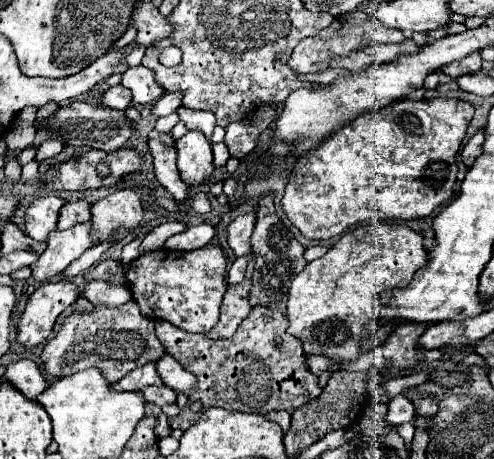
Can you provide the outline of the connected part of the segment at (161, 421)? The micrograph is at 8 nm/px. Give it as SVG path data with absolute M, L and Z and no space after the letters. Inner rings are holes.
M163 412L159 414L154 432L158 438L165 438L171 435L172 429L168 424L168 417Z

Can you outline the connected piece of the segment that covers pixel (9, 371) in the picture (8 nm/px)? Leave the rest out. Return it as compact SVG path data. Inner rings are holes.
M18 360L6 366L4 382L12 384L16 390L20 390L30 400L36 400L36 396L42 394L48 386L38 364L34 364L32 360Z

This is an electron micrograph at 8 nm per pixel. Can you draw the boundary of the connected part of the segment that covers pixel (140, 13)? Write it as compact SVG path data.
M138 2L136 4L136 12L132 12L132 26L138 30L136 42L144 44L144 46L150 46L154 40L164 38L164 36L168 36L172 32L172 24L166 20L166 16L162 16L158 12L158 8L152 6L152 2Z

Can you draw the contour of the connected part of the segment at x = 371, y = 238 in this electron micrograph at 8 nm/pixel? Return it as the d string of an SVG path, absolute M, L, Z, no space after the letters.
M381 222L364 224L346 232L322 258L308 262L306 268L294 278L286 308L288 332L302 342L304 354L322 354L334 364L360 358L362 330L378 312L378 294L388 288L408 286L414 272L426 264L426 258L428 254L422 244L422 234L410 230L408 226Z

